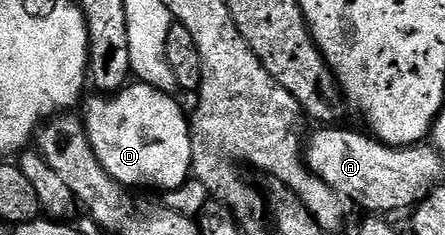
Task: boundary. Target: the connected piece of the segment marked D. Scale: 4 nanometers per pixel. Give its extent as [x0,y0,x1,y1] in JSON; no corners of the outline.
[84,83,192,190]

